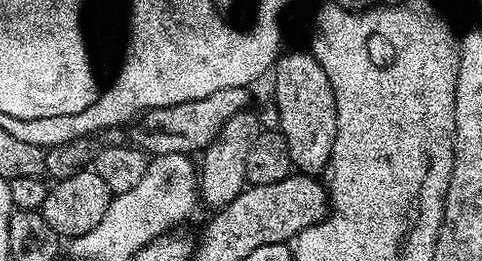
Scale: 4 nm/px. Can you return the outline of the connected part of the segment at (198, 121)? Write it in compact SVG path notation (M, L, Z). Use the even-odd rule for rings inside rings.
M226 87L226 91L214 91L214 95L206 95L206 99L149 109L131 126L131 144L149 155L160 156L171 152L199 154L215 139L218 131L222 131L227 121L249 108L248 93L245 87Z

